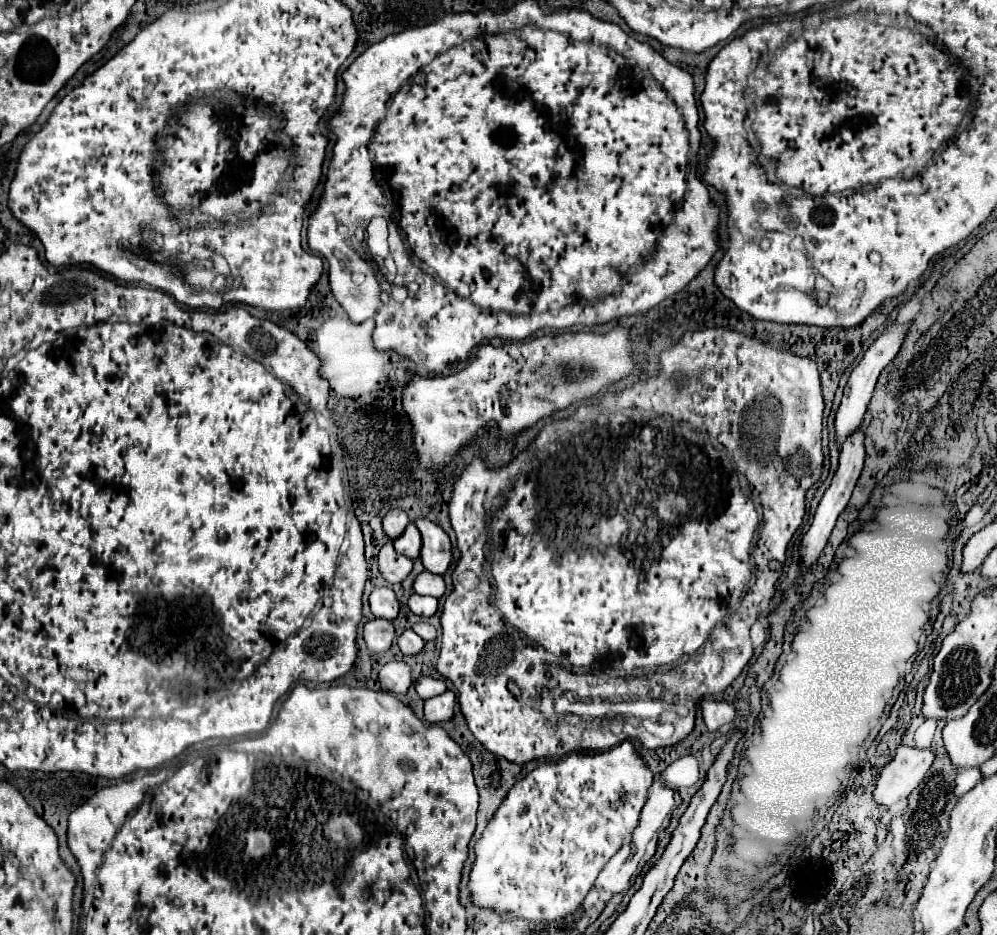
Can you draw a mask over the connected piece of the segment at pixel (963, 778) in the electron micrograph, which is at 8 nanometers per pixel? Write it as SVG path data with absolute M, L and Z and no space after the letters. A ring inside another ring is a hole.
M975 767L975 769L967 769L967 771L959 771L957 777L955 777L955 797L961 799L967 791L971 791L977 783L981 781L981 771Z

